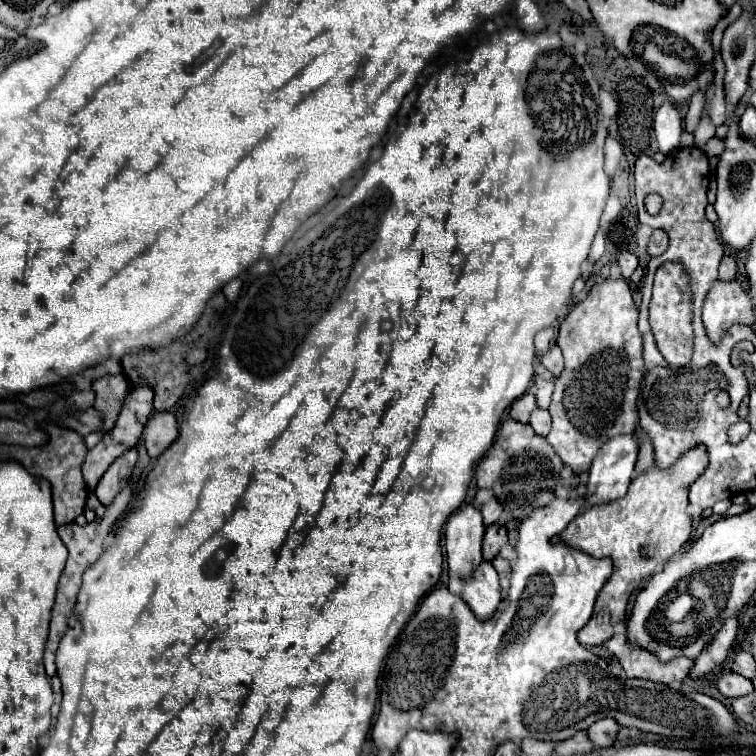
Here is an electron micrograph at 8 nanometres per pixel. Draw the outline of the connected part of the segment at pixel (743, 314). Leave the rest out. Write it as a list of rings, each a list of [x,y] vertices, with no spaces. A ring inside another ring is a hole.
[[[715,282],[715,288],[709,290],[703,306],[703,324],[711,342],[721,342],[721,332],[727,332],[735,322],[751,324],[755,322],[755,314],[751,310],[751,296],[733,282]]]

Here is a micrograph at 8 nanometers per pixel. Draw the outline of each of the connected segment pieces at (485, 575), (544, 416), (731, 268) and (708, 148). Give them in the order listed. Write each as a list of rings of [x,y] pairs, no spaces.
[[[481,562],[479,570],[475,570],[475,576],[463,582],[461,598],[479,620],[489,620],[495,614],[501,602],[501,590],[499,576],[495,574],[491,562]]]
[[[535,408],[531,414],[531,428],[539,434],[539,436],[547,436],[551,430],[551,414],[549,410],[541,410]]]
[[[725,256],[721,260],[721,266],[719,266],[719,278],[721,280],[733,280],[735,278],[735,272],[737,272],[735,258],[733,256]]]
[[[717,136],[713,137],[704,147],[703,151],[707,156],[719,156],[725,149],[725,139]]]

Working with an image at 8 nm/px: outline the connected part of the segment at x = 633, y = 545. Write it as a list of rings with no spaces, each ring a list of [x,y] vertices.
[[[703,446],[689,450],[683,454],[671,470],[659,470],[657,466],[639,474],[627,494],[615,502],[585,508],[571,524],[553,538],[553,542],[561,542],[575,550],[581,550],[593,558],[611,558],[613,572],[605,586],[601,588],[591,620],[579,630],[577,640],[583,646],[603,644],[613,634],[613,626],[609,622],[611,610],[609,606],[619,598],[629,598],[639,586],[645,574],[657,572],[673,554],[681,550],[681,546],[691,536],[691,516],[685,512],[687,508],[687,486],[703,474],[707,466],[707,452]]]

